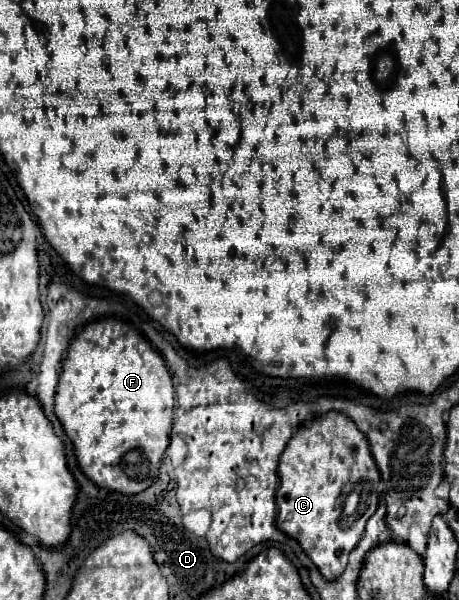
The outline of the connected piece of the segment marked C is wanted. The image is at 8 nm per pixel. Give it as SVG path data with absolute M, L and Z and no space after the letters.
M329 411L289 439L279 457L277 475L279 529L299 541L323 579L335 581L347 567L349 553L357 547L367 519L379 505L381 475L367 437L345 413Z

